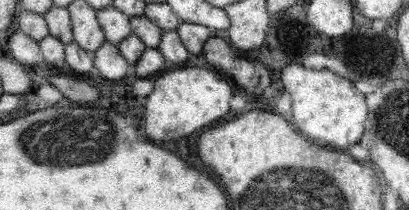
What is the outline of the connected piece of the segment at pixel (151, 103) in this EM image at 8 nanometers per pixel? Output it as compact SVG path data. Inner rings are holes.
M183 65L174 72L164 72L156 81L146 106L146 134L154 140L174 140L196 132L228 114L232 88L221 72Z

